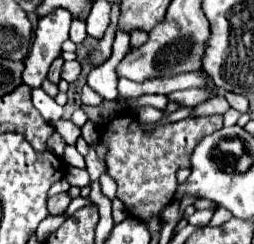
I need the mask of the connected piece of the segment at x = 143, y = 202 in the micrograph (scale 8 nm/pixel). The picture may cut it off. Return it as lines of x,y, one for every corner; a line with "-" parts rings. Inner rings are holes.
120,113
102,125
100,141
108,145
106,171
118,183
118,199
124,203
128,213
144,223
148,223
152,217
160,217
178,189
176,171
190,167
190,155
194,147
220,127
222,115
208,115
186,117
176,123
156,125
152,131
146,131
144,123
130,113

